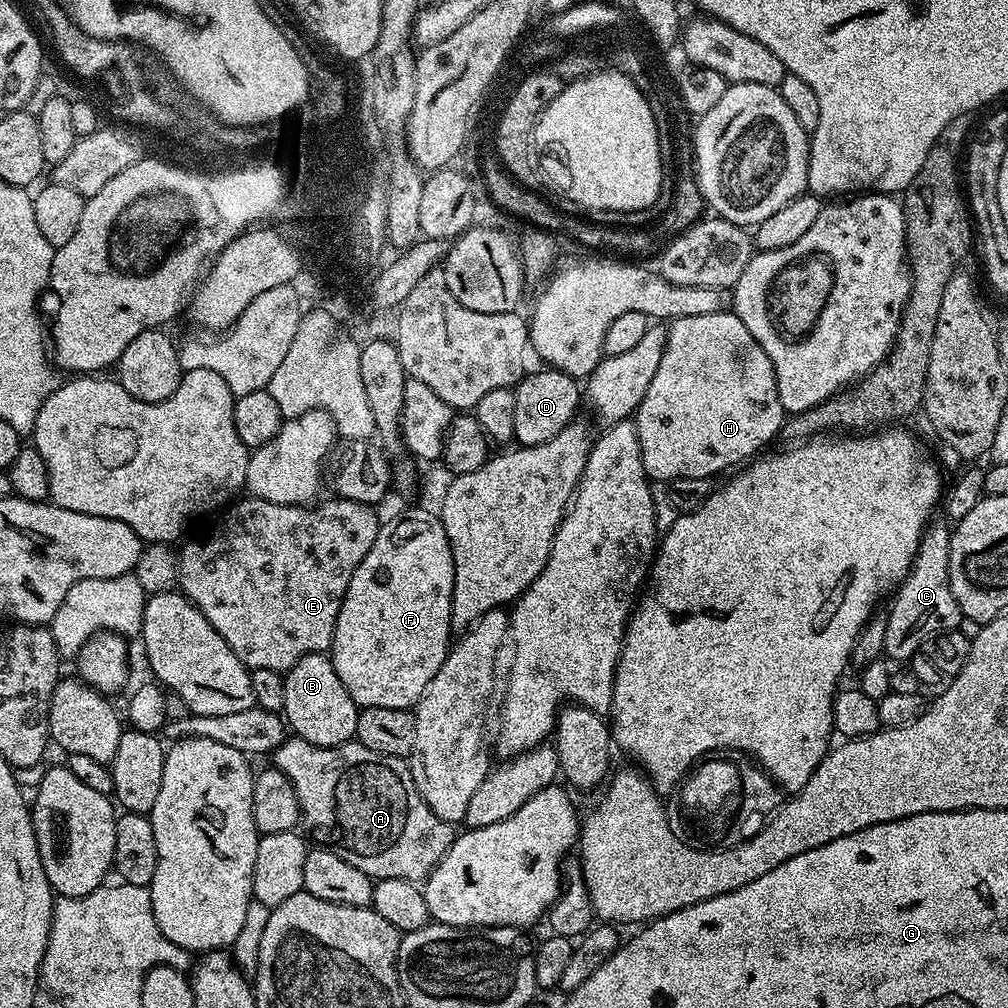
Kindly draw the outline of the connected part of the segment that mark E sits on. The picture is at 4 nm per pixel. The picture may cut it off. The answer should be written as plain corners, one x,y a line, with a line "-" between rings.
255,498
247,499
237,499
223,513
225,516
209,532
194,537
184,549
179,549
180,582
178,588
206,618
206,622
210,622
210,626
214,626
214,630
218,630
218,634
222,634
226,646
230,646
230,650
234,650
234,654
238,654
238,658
247,668
250,670
253,668
274,670
283,674
290,671
294,664
306,654
327,653
331,649
334,626
338,622
338,610
342,606
342,598
346,598
346,586
350,586
350,578
354,578
354,570
358,570
358,562
362,562
362,558
366,558
366,554
370,554
370,546
374,546
374,538
378,538
378,530
382,520
381,517
378,518
372,513
375,512
373,505
353,500
331,498
332,500
326,501
325,504
301,506
266,502

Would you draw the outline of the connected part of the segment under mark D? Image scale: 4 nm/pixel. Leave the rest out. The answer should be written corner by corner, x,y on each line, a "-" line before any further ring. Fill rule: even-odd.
545,367
544,372
529,371
524,379
516,385
514,391
514,440
517,445
527,446
541,444
543,440
554,438
565,426
573,423
576,407
582,404
582,388
578,385
577,377
559,372
557,368

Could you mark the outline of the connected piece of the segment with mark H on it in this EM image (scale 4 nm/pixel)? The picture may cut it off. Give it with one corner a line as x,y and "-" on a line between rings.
732,310
718,314
694,314
690,318
678,318
667,325
666,331
668,337
662,350
662,362
658,362
658,370
654,373
654,379
650,381
650,390
646,390
646,398
642,398
642,402
636,407
634,413
636,433
642,450
642,466
649,481
667,482
674,478
712,478
715,477
715,472
724,472
732,467
735,469
751,461
757,453
769,447
767,444
772,439
775,441
779,437
780,427
786,419
784,407
778,398
778,382
774,374
774,366
770,358
766,358
766,350
758,346
754,334
750,334
750,330
742,326
742,318
738,318

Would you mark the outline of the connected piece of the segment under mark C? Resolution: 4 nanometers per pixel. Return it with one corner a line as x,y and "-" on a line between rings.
944,518
933,519
920,540
912,569
908,571
899,588
895,589
891,597
892,605
887,605
886,608
888,621
883,655
889,661
911,661
912,657
917,655
933,636
961,627
960,607
954,598
954,590
950,590
950,574
948,573
951,541
949,521

